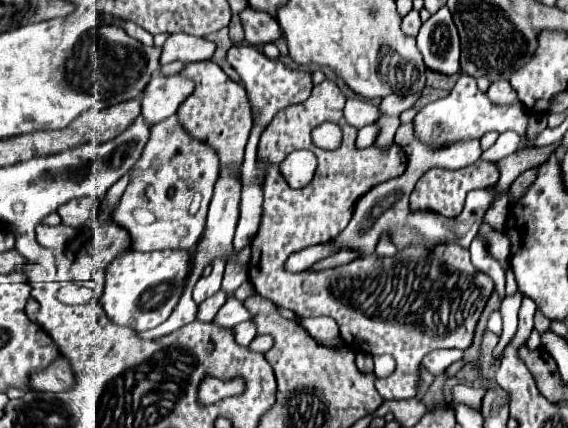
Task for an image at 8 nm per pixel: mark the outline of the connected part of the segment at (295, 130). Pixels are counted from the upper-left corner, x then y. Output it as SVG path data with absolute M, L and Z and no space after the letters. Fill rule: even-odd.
M325 79L323 83L315 85L307 101L281 109L281 113L277 113L277 117L273 117L273 121L261 133L257 161L267 165L263 179L263 213L261 225L251 241L247 273L251 283L257 285L257 293L271 299L275 305L291 309L299 317L333 317L347 347L369 355L393 355L397 363L395 371L388 378L377 378L375 387L387 401L411 399L417 395L421 383L419 367L427 353L435 349L465 350L471 347L475 325L487 305L487 299L495 291L495 283L489 275L473 267L467 249L461 249L453 243L441 243L433 249L407 247L393 257L377 257L373 253L347 265L323 271L289 273L285 269L285 261L291 253L337 237L351 221L357 197L363 197L381 181L399 177L407 167L405 153L397 143L391 143L385 149L375 145L357 149L355 137L359 129L345 121L343 105L345 95L337 83ZM325 121L333 121L343 129L343 145L335 151L319 149L311 139L311 131ZM295 149L309 149L319 161L313 181L301 191L291 189L279 173L281 159ZM419 273L433 273L435 285L441 289L437 289L435 295L425 295L421 287L413 287L417 285ZM445 279L451 279L451 287L443 285ZM425 299L437 299L437 323L425 317ZM441 301L447 301L447 305L453 307L453 327L449 327L439 315Z

